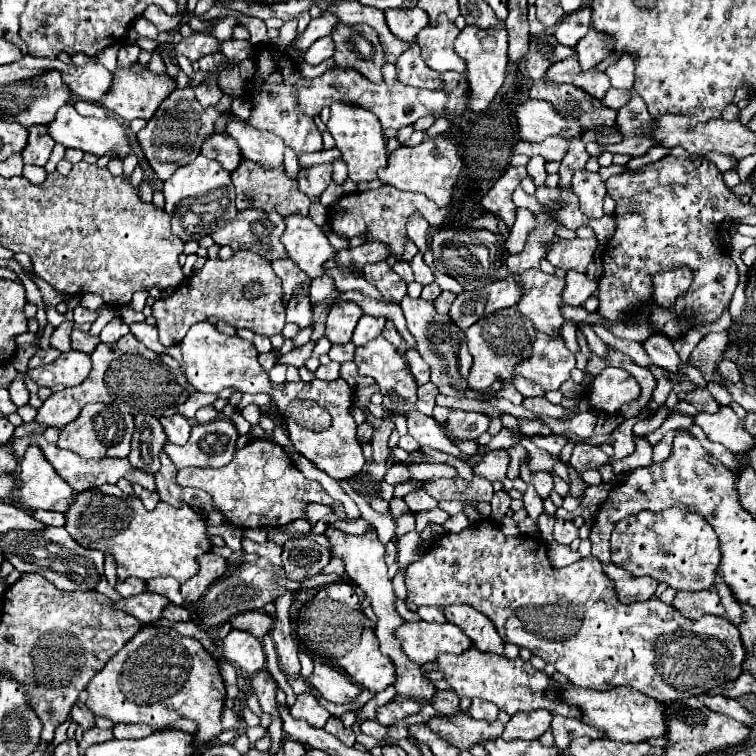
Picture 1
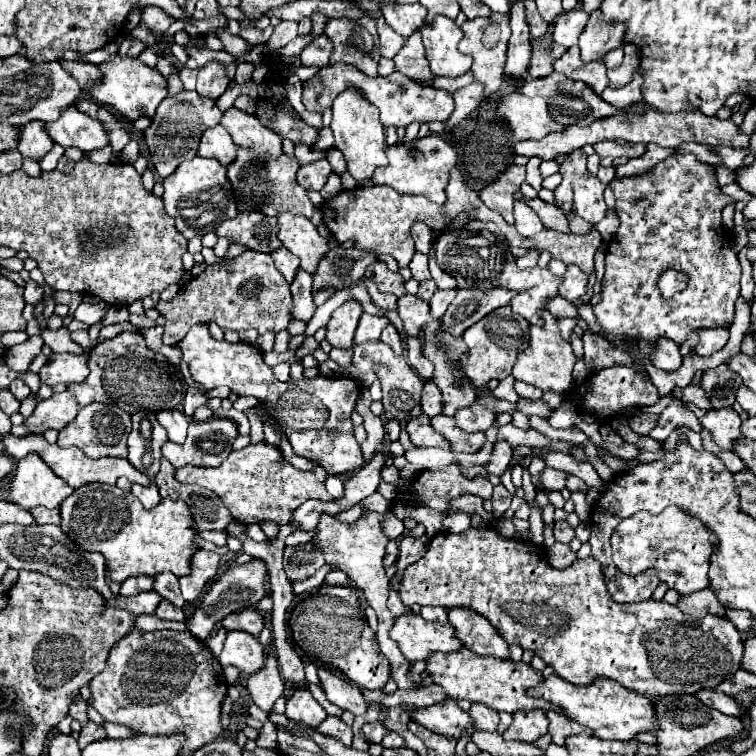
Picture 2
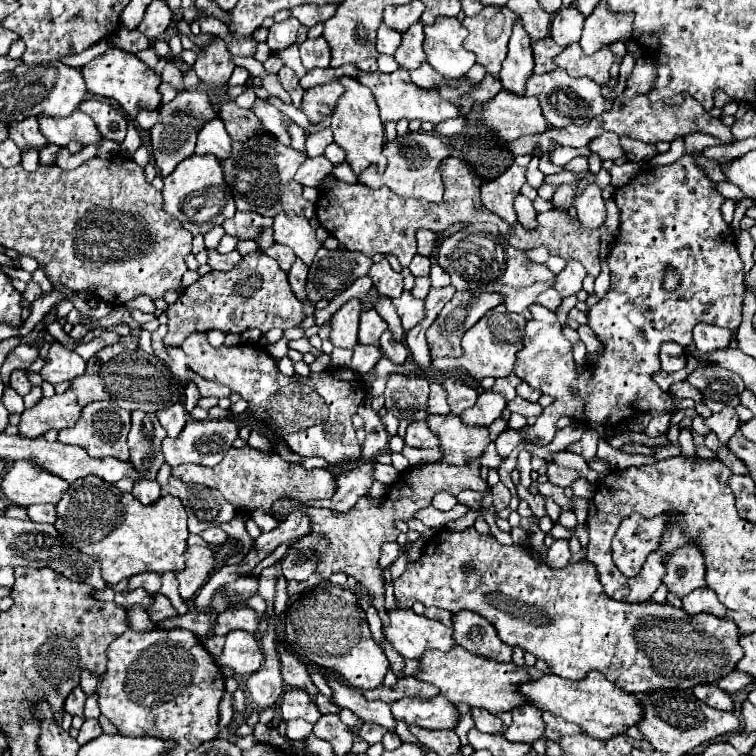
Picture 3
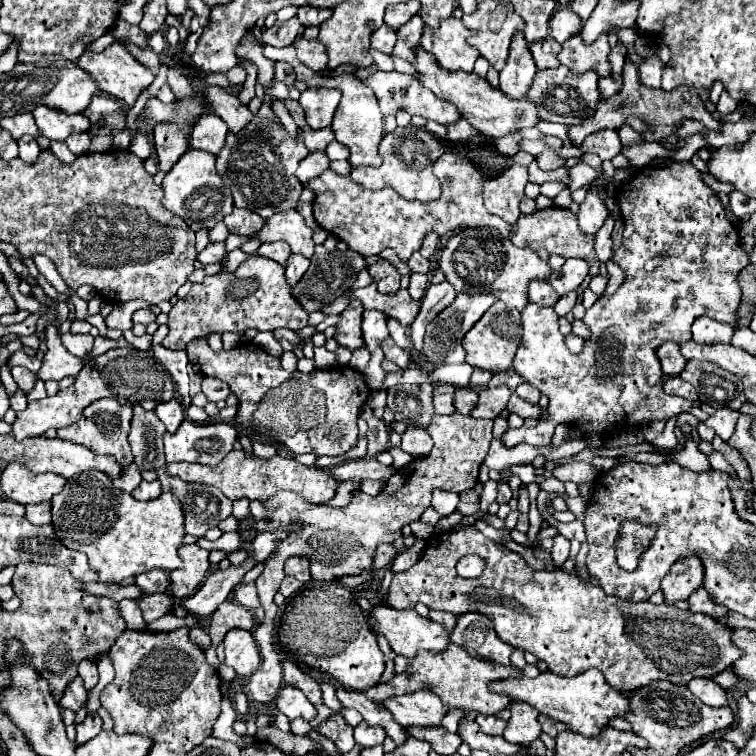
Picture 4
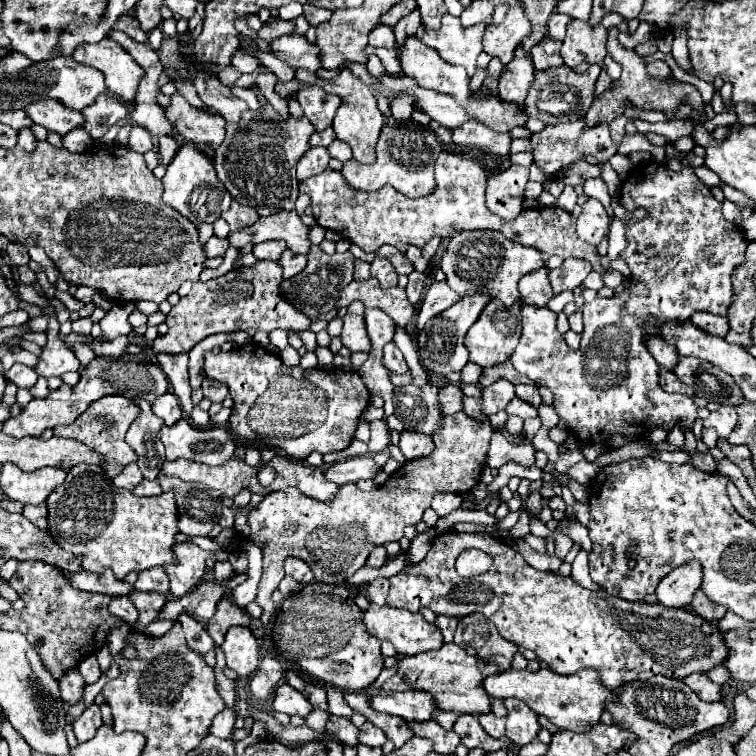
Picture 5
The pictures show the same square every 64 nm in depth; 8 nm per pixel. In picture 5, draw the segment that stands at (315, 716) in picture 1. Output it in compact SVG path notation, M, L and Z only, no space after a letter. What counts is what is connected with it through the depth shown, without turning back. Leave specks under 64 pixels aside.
M286 682L280 684L280 686L276 686L272 708L274 708L276 712L284 712L284 714L288 714L288 716L298 714L298 716L302 716L302 718L312 710L310 702L308 702L298 690L294 690L292 686L288 686Z

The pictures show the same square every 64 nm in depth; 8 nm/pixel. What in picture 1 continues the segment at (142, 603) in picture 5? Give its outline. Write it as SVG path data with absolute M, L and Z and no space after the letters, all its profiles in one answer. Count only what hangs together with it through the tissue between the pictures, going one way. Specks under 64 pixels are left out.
M168 604L168 606L164 608L164 612L162 612L162 618L166 618L166 620L172 620L172 622L178 622L178 620L186 622L186 620L190 620L190 612L188 612L186 608L182 608L182 606Z

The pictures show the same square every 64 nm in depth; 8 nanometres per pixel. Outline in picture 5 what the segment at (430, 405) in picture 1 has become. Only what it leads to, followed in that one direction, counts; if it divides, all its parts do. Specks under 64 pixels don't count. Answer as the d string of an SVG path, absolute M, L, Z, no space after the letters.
M444 384L440 388L440 404L444 414L456 414L462 410L462 388L460 384Z

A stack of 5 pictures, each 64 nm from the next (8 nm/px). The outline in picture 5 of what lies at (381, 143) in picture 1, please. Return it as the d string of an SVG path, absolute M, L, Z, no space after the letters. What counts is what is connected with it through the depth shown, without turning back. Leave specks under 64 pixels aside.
M342 68L340 74L334 80L324 80L322 82L322 88L328 94L336 94L336 96L342 98L342 106L336 110L334 126L332 126L334 132L336 132L336 138L342 140L342 142L346 142L352 148L354 158L358 162L362 162L362 164L374 164L374 160L376 160L374 146L376 146L378 136L380 136L380 130L384 126L384 114L380 112L380 108L376 104L376 98L372 94L372 88L368 88L348 68Z

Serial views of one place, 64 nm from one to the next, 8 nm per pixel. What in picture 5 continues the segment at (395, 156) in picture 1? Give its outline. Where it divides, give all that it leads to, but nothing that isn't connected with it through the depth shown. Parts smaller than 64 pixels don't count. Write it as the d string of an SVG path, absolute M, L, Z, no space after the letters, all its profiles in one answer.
M388 120L376 144L376 162L364 166L356 160L348 160L342 168L342 176L356 190L372 192L390 184L408 198L420 198L434 190L434 162L440 152L442 144L430 128L424 128L414 120Z

